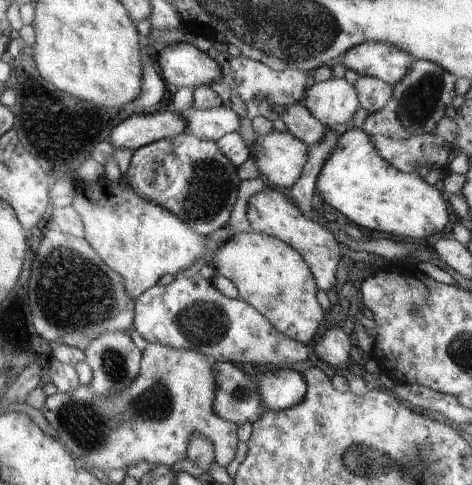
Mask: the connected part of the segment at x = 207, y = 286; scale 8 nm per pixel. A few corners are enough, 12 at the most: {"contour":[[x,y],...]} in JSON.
{"contour":[[175,278],[135,300],[148,343],[214,362],[294,364],[284,336],[210,280]]}

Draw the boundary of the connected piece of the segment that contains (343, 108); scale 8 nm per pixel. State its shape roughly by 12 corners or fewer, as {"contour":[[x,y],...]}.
{"contour":[[310,83],[302,103],[325,127],[360,107],[355,86]]}

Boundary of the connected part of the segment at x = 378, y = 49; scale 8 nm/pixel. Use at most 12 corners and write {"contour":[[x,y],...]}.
{"contour":[[368,41],[339,62],[393,86],[415,60],[394,45]]}

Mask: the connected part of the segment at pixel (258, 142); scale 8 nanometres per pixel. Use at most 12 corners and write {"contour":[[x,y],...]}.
{"contour":[[275,129],[258,135],[251,157],[276,188],[290,188],[309,146]]}

